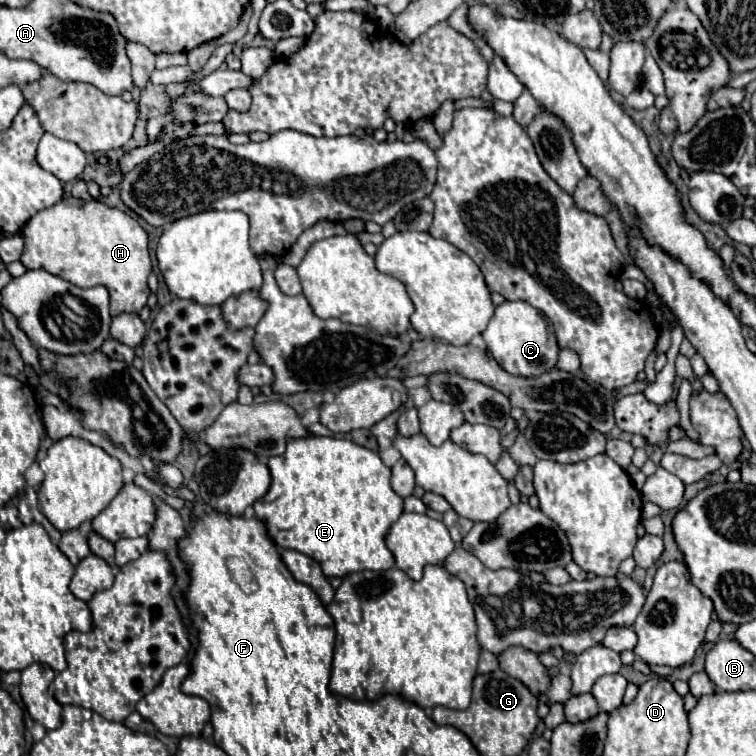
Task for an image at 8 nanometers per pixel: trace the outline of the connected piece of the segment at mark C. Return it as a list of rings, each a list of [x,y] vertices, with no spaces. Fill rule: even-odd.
[[[504,302],[496,306],[488,328],[482,332],[490,354],[512,376],[538,378],[556,368],[560,348],[546,318],[528,302]]]

